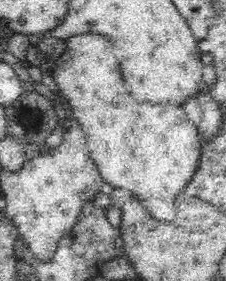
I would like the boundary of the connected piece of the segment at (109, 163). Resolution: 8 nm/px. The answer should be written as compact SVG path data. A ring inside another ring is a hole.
M83 34L79 38L69 37L63 41L67 48L54 61L55 67L50 73L58 86L59 96L67 103L86 135L91 159L101 172L101 177L113 188L133 192L133 196L143 202L143 206L147 208L147 212L153 214L155 220L173 222L177 214L175 198L187 184L192 182L202 158L204 142L200 138L199 130L176 104L167 102L151 106L133 100L123 84L119 62L113 52L115 46L111 46L107 38L99 38L95 34Z

